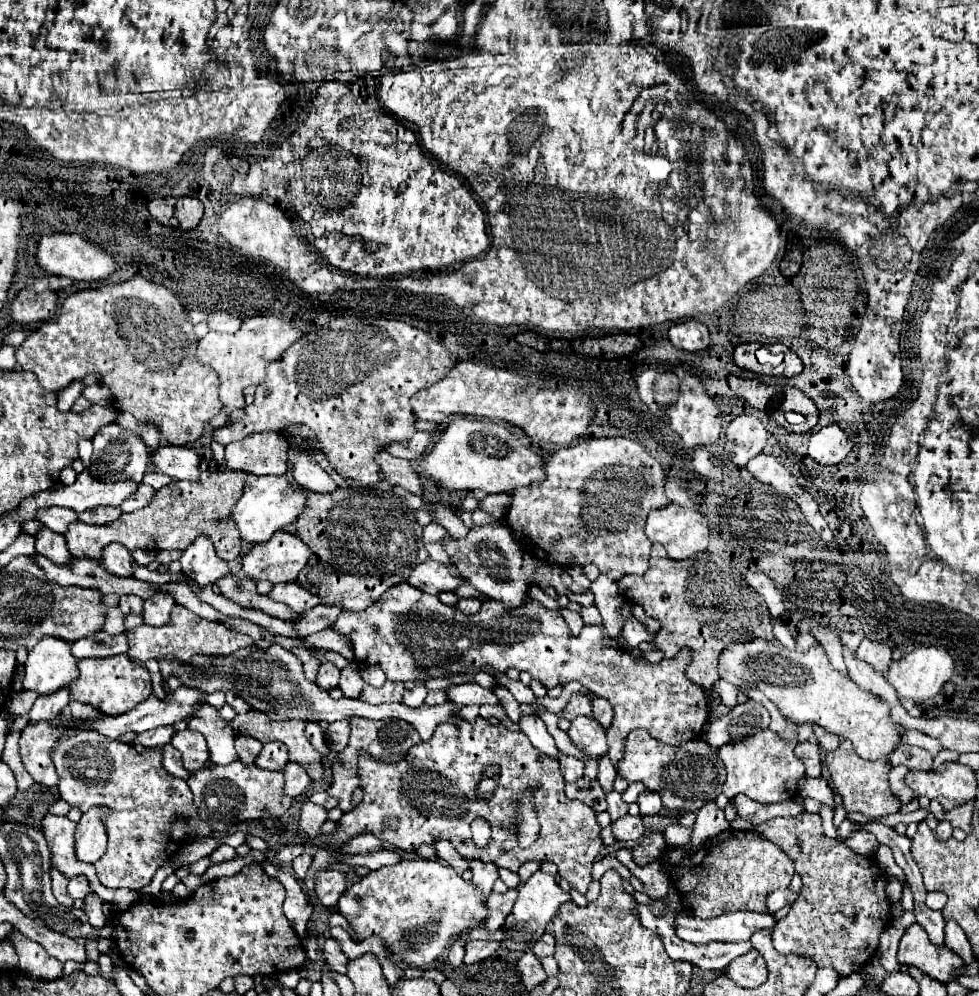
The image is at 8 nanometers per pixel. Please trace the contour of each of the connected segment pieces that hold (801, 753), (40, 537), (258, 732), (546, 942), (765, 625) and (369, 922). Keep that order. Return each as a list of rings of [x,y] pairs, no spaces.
[[[806,741],[806,743],[798,745],[796,755],[804,761],[808,777],[820,777],[822,759],[820,759],[820,745],[816,741]]]
[[[40,527],[40,531],[34,535],[34,539],[36,539],[36,553],[48,557],[54,563],[70,563],[72,555],[66,547],[62,533],[54,533],[46,527]]]
[[[248,711],[244,715],[236,715],[230,727],[236,731],[236,735],[250,735],[260,739],[262,743],[284,743],[288,747],[292,763],[302,763],[302,767],[306,765],[306,771],[314,781],[320,781],[324,777],[324,757],[306,739],[304,721],[272,721],[260,711]]]
[[[544,933],[544,935],[536,941],[536,945],[532,947],[532,953],[534,953],[538,959],[544,959],[544,957],[548,957],[548,955],[554,955],[554,935]]]
[[[654,547],[646,575],[626,575],[618,581],[628,601],[640,603],[648,617],[660,621],[654,645],[666,657],[674,657],[682,647],[694,651],[686,677],[702,687],[712,687],[718,679],[718,655],[728,643],[746,643],[752,639],[774,639],[770,613],[762,597],[744,581],[736,567],[706,553],[674,561],[662,547]]]
[[[408,859],[398,865],[370,871],[356,885],[352,885],[338,901],[338,911],[348,919],[360,939],[378,935],[384,939],[390,955],[404,965],[424,969],[436,957],[440,957],[450,939],[458,939],[462,933],[480,927],[488,919],[486,897],[472,881],[464,881],[450,865],[434,859]]]

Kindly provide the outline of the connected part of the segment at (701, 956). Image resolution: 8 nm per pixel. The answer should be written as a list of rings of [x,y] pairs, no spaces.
[[[636,905],[636,917],[640,919],[640,923],[646,927],[646,929],[652,929],[664,943],[664,949],[668,953],[670,959],[676,959],[676,961],[688,961],[692,963],[694,967],[700,967],[700,969],[706,969],[706,971],[724,971],[728,967],[728,963],[744,953],[748,953],[752,949],[752,943],[750,941],[710,941],[710,943],[686,943],[682,939],[678,939],[678,935],[674,935],[674,927],[670,927],[670,923],[674,923],[674,915],[676,913],[666,913],[662,917],[654,917],[646,905]]]

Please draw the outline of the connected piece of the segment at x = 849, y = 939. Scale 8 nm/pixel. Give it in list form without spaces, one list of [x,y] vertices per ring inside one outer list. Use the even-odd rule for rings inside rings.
[[[806,811],[792,819],[776,817],[764,821],[754,831],[792,857],[804,883],[798,903],[772,929],[774,949],[782,955],[808,957],[818,969],[832,967],[840,977],[860,971],[874,959],[878,937],[892,921],[892,905],[884,893],[886,873],[876,857],[862,857],[844,843],[826,837],[820,815]]]

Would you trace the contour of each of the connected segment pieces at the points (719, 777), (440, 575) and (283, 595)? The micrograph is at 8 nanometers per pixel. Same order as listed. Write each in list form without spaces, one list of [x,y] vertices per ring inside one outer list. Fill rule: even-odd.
[[[634,729],[626,739],[624,759],[618,767],[618,775],[628,781],[640,781],[650,791],[660,793],[664,807],[670,811],[698,811],[702,805],[714,801],[722,793],[726,767],[718,759],[718,751],[710,755],[688,753],[682,747],[654,739],[646,729]]]
[[[428,559],[414,567],[408,583],[430,595],[438,595],[442,591],[456,591],[462,585],[462,579],[452,571],[452,567]]]
[[[282,583],[282,585],[274,585],[270,599],[286,603],[292,611],[308,611],[312,607],[316,607],[320,603],[320,597],[310,593],[308,589],[304,589],[302,585],[294,583]]]

